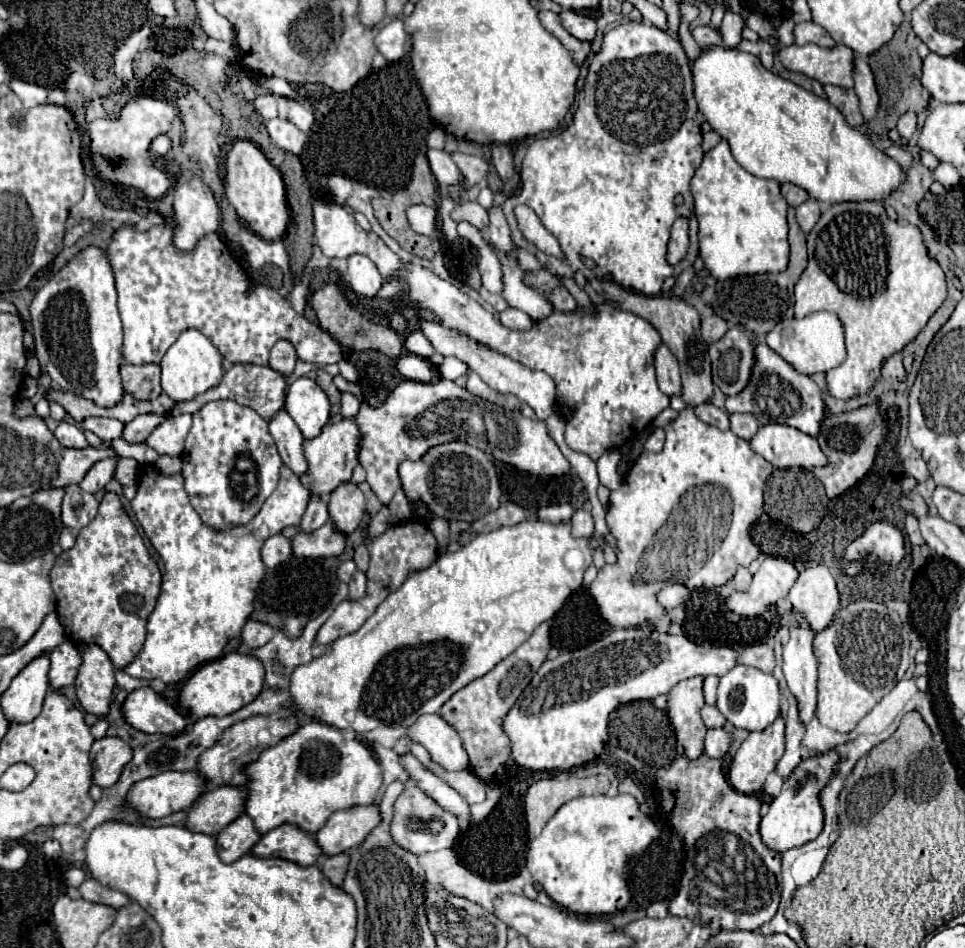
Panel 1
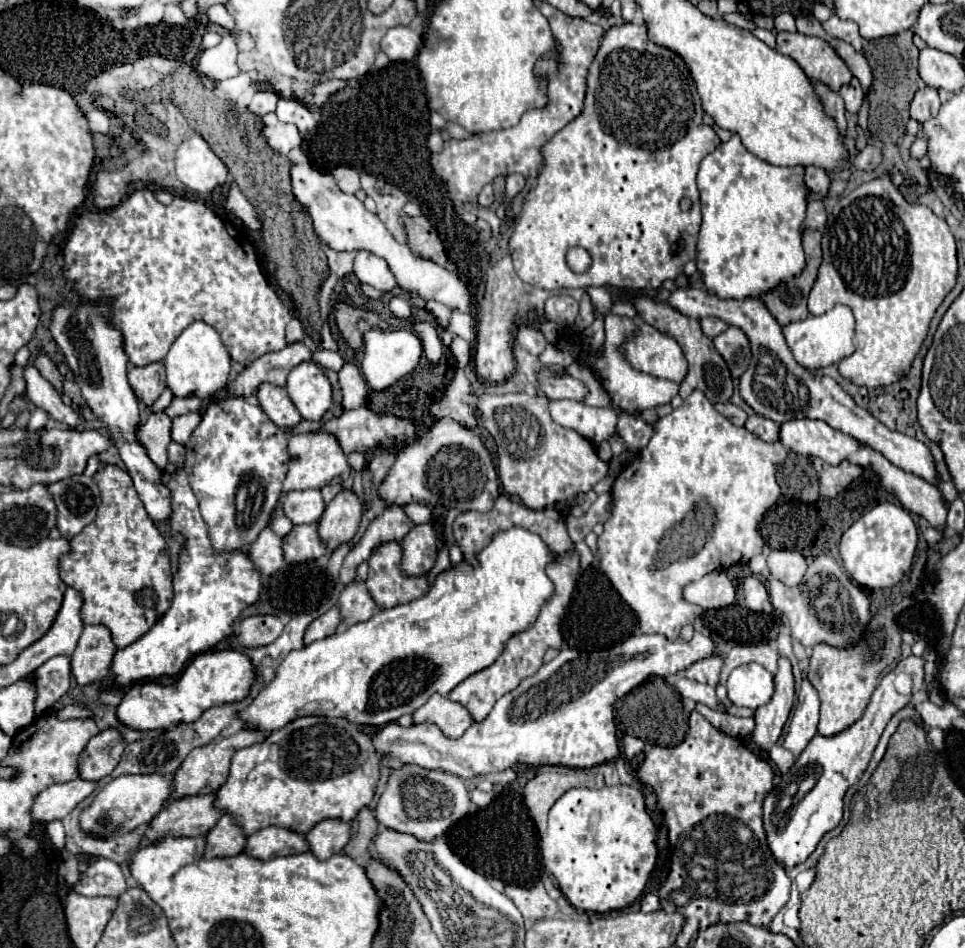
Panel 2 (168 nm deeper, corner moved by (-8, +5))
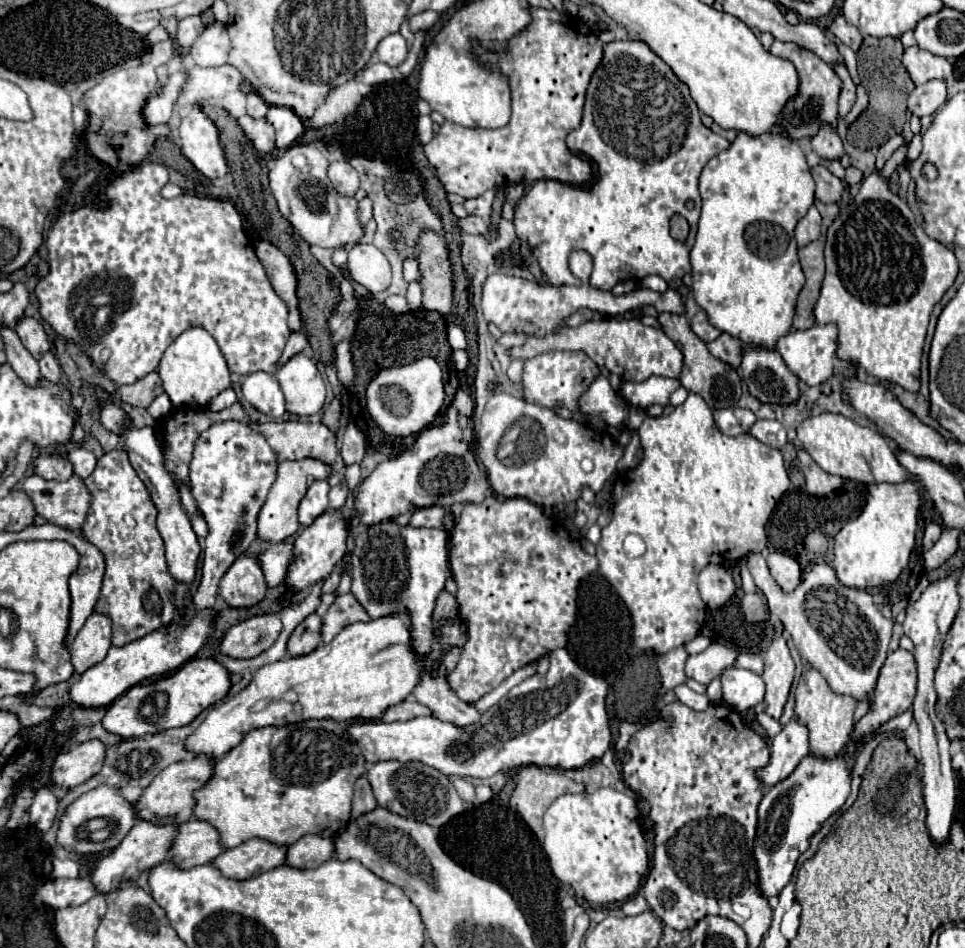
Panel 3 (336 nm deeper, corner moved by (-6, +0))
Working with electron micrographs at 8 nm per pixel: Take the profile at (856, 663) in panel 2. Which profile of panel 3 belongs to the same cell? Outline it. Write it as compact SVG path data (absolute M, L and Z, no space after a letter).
M814 668L806 670L800 676L798 688L796 688L796 716L800 722L804 722L810 730L810 750L816 756L834 758L850 740L852 722L854 722L854 710L856 700L852 696L838 696L836 692L830 692L830 686L826 684L824 676L820 672L814 672Z

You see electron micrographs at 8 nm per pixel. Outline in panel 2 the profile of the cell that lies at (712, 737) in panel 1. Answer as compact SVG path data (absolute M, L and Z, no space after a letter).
M696 703L696 711L700 711L714 727L718 727L720 731L724 731L732 737L746 737L748 733L754 731L756 725L754 717L732 717L722 711L714 711L702 703Z

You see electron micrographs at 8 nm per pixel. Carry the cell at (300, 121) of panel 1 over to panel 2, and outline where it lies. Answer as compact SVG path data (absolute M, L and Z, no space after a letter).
M280 97L278 107L276 107L276 115L282 123L296 125L300 133L308 133L310 129L316 127L316 115L296 99Z

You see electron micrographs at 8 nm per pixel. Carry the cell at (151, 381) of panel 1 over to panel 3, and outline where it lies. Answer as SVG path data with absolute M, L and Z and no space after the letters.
M150 372L148 376L136 380L134 384L118 386L118 394L124 404L142 406L142 408L148 408L154 402L154 398L160 396L162 392L164 390L162 390L162 382L160 382L158 372Z

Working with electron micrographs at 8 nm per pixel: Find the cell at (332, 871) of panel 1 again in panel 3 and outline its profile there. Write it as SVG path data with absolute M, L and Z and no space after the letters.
M358 778L354 788L354 800L352 800L352 820L356 820L358 816L364 816L366 812L372 812L376 806L378 804L374 800L370 782L366 778Z

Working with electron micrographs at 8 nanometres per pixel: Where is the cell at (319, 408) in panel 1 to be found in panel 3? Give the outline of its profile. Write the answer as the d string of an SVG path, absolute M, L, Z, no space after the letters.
M296 354L278 370L278 384L286 396L286 410L298 416L312 416L322 410L326 398L324 380L316 364Z

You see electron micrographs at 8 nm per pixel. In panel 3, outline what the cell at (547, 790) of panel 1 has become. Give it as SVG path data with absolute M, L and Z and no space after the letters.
M524 766L518 774L510 806L524 818L538 840L542 840L542 816L546 808L566 792L584 792L584 784L564 774L546 774L538 766Z

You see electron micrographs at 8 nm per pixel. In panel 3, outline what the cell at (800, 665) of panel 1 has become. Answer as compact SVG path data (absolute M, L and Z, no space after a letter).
M794 716L772 740L772 756L768 766L758 770L758 776L764 782L764 790L790 776L806 754L810 754L808 728Z

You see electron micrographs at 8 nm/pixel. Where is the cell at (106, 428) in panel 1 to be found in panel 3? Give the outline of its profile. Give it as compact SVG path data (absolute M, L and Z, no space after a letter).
M52 352L44 354L44 358L42 358L38 364L40 364L42 376L44 376L50 384L62 384L62 370L60 370L60 364L58 364L58 360L54 358Z

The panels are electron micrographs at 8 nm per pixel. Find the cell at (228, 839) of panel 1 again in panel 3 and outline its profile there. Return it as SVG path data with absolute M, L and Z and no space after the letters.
M190 820L180 824L178 836L170 848L172 860L178 868L194 868L210 864L226 848L220 842L218 830L204 820Z

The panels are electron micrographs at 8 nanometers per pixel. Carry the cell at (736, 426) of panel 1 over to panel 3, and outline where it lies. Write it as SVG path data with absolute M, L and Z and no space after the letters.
M756 420L750 428L750 434L770 448L786 446L786 430L776 420Z

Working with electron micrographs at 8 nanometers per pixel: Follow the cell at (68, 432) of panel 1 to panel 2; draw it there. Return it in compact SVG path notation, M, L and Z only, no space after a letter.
M34 365L24 367L24 379L26 379L26 397L34 403L34 407L48 413L48 417L62 421L70 425L72 429L78 429L80 417L74 413L72 407L62 403L62 395L54 389L54 385L40 375L40 371Z

